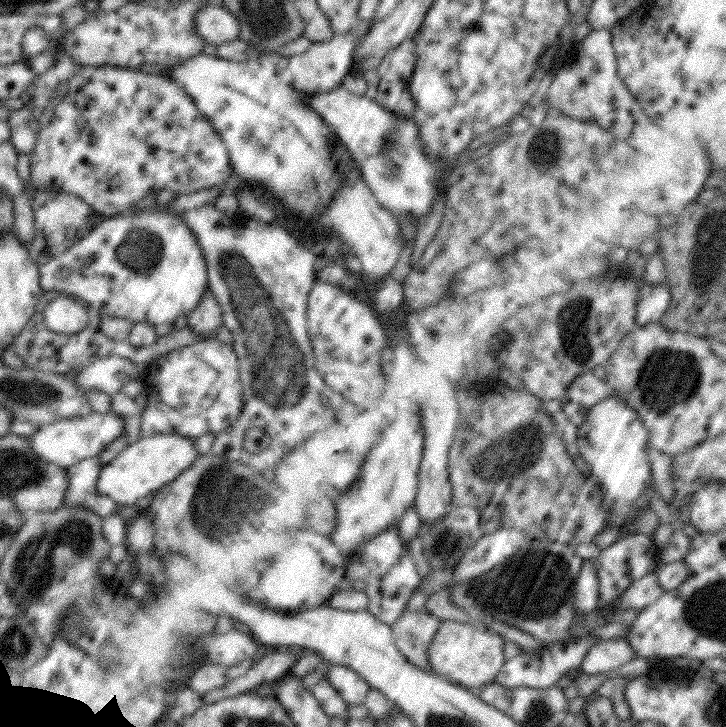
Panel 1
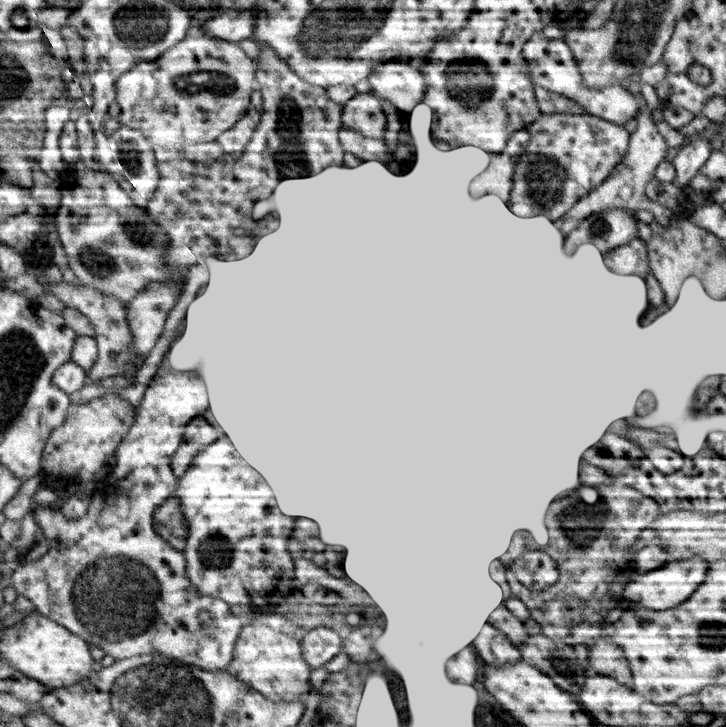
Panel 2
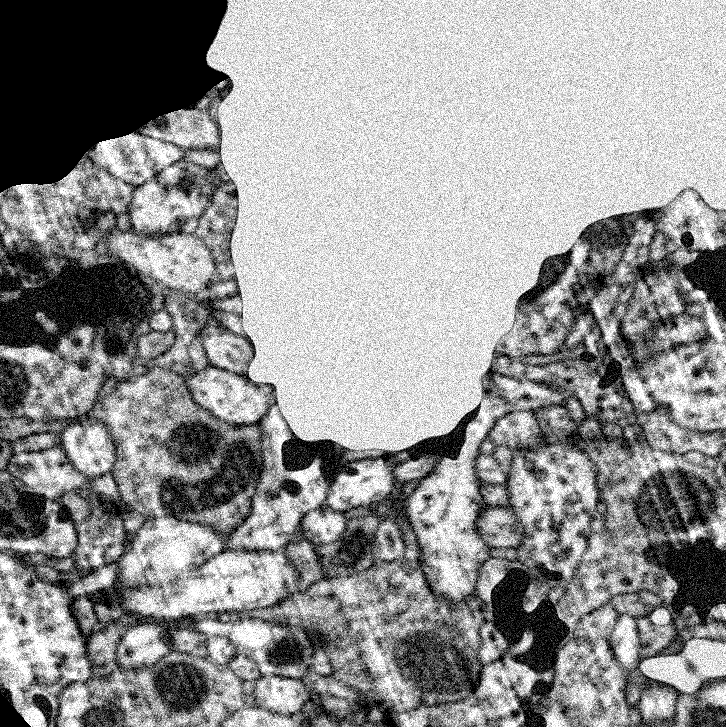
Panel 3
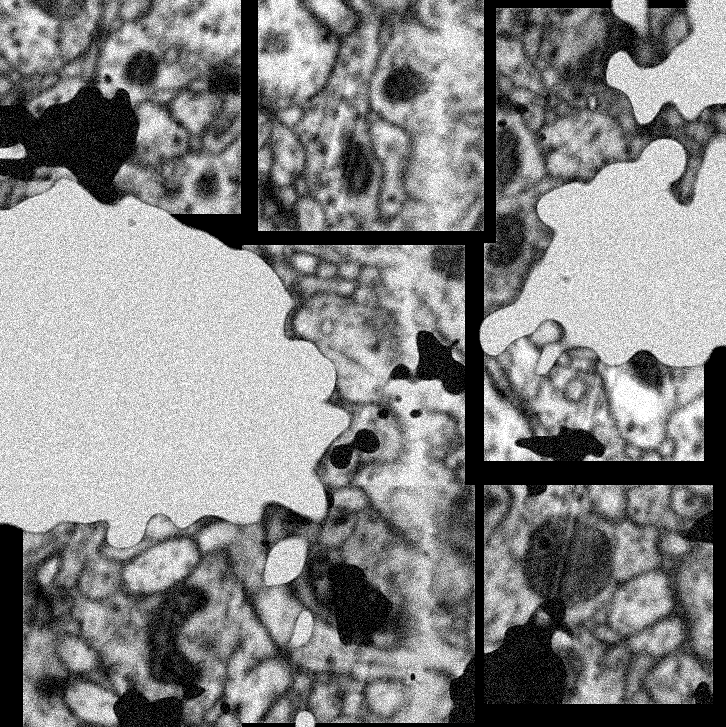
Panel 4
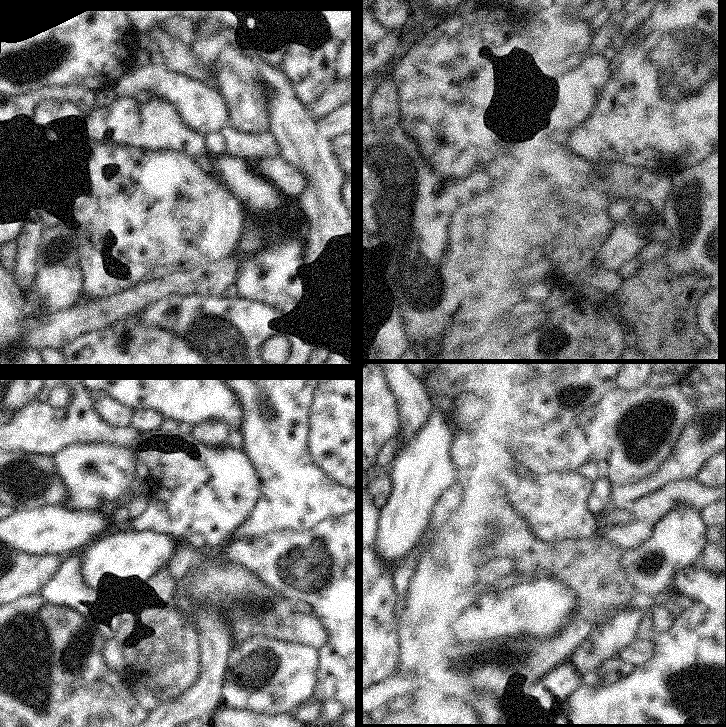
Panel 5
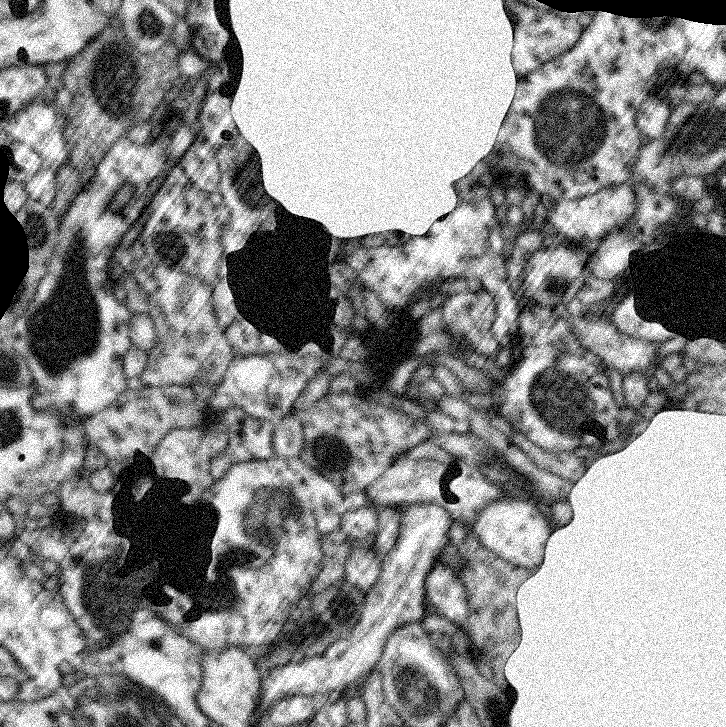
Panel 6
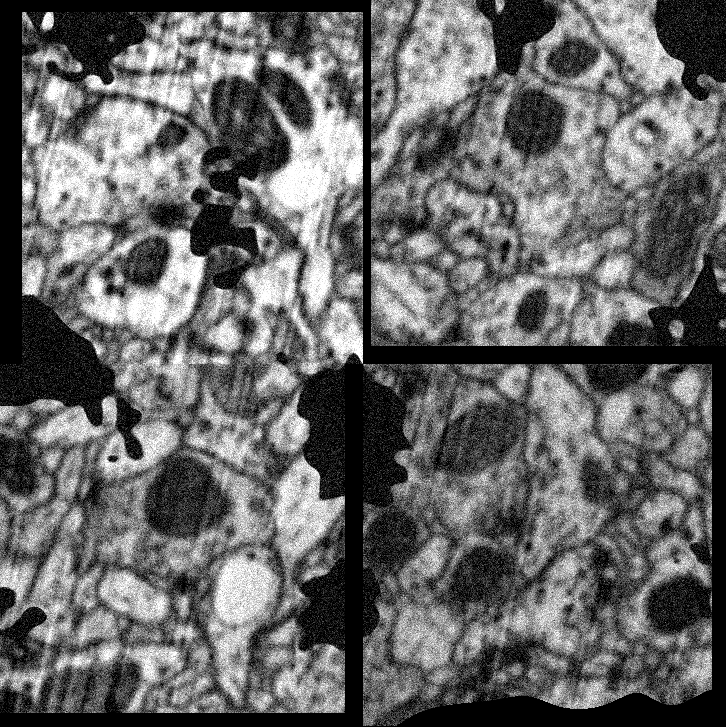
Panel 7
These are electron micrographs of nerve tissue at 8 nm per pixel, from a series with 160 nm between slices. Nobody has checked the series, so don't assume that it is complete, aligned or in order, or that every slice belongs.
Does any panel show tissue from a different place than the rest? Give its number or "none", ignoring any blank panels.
none

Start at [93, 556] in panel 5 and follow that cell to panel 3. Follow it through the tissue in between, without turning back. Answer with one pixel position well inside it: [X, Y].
[237, 400]

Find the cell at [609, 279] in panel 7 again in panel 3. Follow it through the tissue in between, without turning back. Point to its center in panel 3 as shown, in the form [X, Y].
[624, 637]

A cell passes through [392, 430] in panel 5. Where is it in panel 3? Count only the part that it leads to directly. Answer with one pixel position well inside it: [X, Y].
[366, 483]

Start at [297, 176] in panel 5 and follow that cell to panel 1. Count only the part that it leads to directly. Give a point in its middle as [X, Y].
[388, 150]

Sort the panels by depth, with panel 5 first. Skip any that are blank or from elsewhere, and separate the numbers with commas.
5, 1, 7, 3, 4, 2, 6

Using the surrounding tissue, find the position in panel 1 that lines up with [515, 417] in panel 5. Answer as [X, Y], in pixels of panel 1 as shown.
[520, 344]

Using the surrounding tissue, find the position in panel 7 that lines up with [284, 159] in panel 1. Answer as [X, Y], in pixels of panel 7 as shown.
[284, 147]

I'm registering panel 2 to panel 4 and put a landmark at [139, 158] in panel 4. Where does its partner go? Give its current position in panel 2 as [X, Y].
[485, 121]

